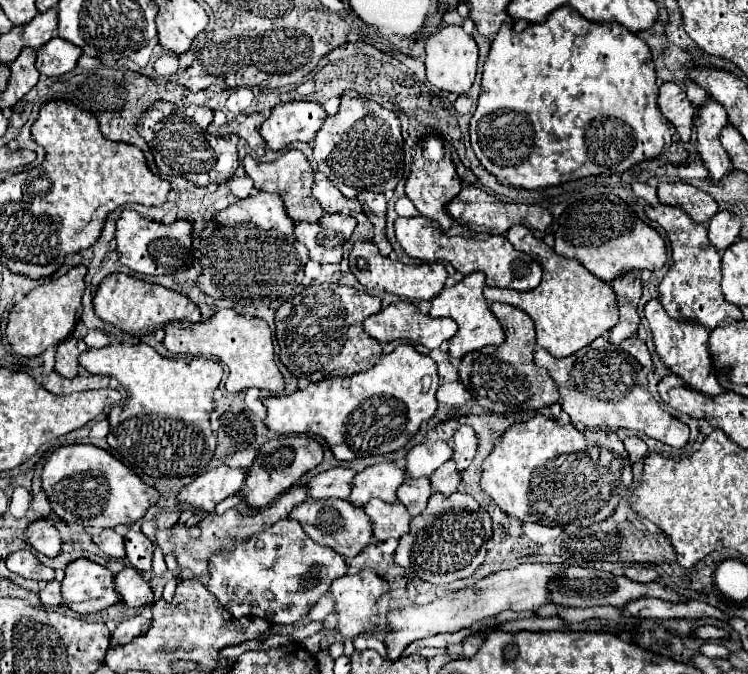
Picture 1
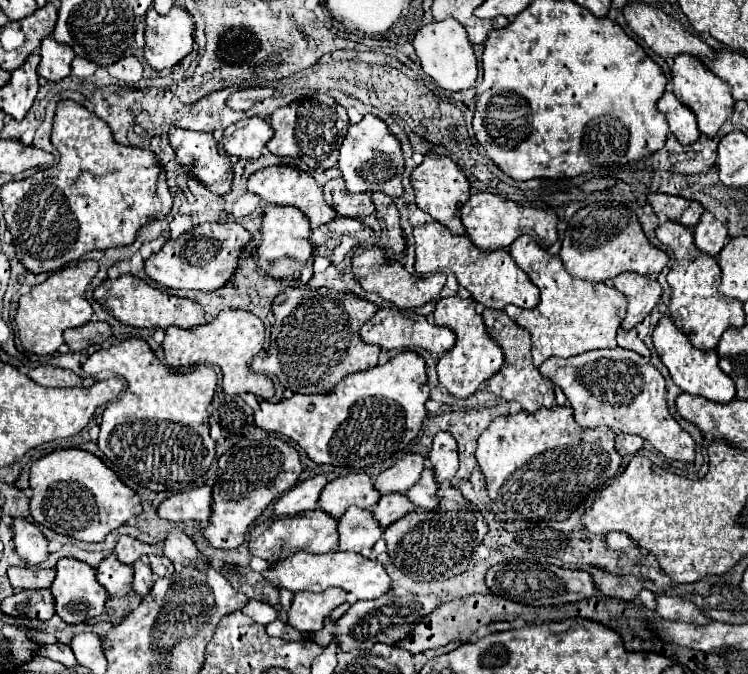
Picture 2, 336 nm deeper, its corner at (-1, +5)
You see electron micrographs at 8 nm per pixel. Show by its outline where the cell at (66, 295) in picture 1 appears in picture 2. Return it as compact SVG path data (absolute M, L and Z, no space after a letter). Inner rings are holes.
M84 260L76 266L68 266L50 274L42 284L34 286L28 294L20 298L16 310L16 324L18 324L18 338L26 350L36 354L52 354L64 344L62 332L66 328L78 328L90 322L92 306L86 300L86 286L92 282L96 272L98 262Z

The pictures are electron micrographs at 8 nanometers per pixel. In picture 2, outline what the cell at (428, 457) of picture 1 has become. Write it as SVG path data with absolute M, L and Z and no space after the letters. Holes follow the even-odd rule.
M406 454L392 468L378 474L378 478L374 480L374 488L382 496L390 492L404 494L408 488L412 488L418 482L422 468L424 468L424 458L420 454Z

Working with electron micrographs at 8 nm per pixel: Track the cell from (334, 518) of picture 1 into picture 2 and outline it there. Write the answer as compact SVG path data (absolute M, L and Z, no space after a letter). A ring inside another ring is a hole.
M312 510L306 512L302 516L280 516L280 518L272 518L266 526L258 524L252 532L250 532L250 554L258 556L262 560L268 562L278 562L284 560L288 556L292 556L296 550L304 550L310 554L326 554L332 552L338 544L338 524L332 516L326 516L326 512L320 510Z

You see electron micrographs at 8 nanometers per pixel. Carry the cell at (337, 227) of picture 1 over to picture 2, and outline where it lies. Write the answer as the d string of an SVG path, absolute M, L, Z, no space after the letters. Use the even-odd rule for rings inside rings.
M336 218L322 228L312 230L310 240L314 254L328 258L332 264L340 264L344 256L364 244L372 236L372 228L356 218Z

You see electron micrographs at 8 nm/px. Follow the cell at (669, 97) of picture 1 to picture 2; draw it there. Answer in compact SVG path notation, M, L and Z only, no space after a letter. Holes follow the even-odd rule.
M664 92L656 108L666 116L670 132L678 138L680 144L692 144L698 140L700 132L692 112L684 104L680 104L672 92Z

